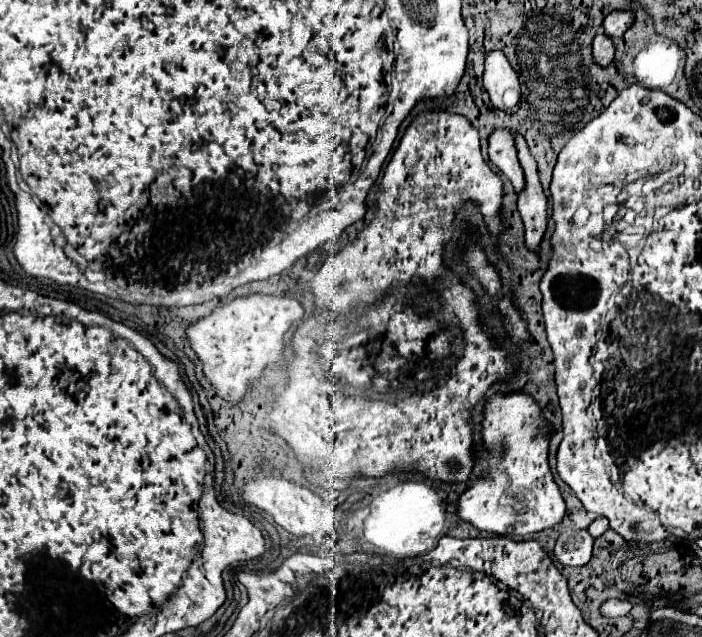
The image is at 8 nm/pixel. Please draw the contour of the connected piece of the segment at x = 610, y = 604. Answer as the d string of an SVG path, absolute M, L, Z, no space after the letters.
M606 600L600 606L600 614L616 618L616 616L626 616L630 612L630 608L632 608L632 604L626 600Z

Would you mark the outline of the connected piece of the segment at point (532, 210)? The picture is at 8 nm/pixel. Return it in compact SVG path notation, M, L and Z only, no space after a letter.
M512 132L514 144L516 144L516 152L518 152L518 160L520 166L524 170L524 178L526 178L526 186L522 192L518 192L518 212L522 216L524 222L524 232L526 232L526 246L530 250L536 250L542 234L546 230L546 196L542 192L540 180L538 180L538 170L536 170L536 160L528 150L528 144L524 140L522 134Z

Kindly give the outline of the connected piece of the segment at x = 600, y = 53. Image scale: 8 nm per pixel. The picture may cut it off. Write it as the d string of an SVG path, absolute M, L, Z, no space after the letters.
M596 34L594 42L592 42L592 50L594 50L594 60L600 64L600 66L608 66L614 58L614 52L616 52L616 46L612 40L608 40L608 36L604 34Z

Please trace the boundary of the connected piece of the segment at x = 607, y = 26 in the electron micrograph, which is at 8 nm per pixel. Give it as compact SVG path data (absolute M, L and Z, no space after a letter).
M632 8L616 10L616 12L612 12L612 14L606 16L606 20L604 20L604 32L606 32L608 36L612 36L612 38L622 36L622 34L632 26L634 18L636 18L636 14L634 14Z

